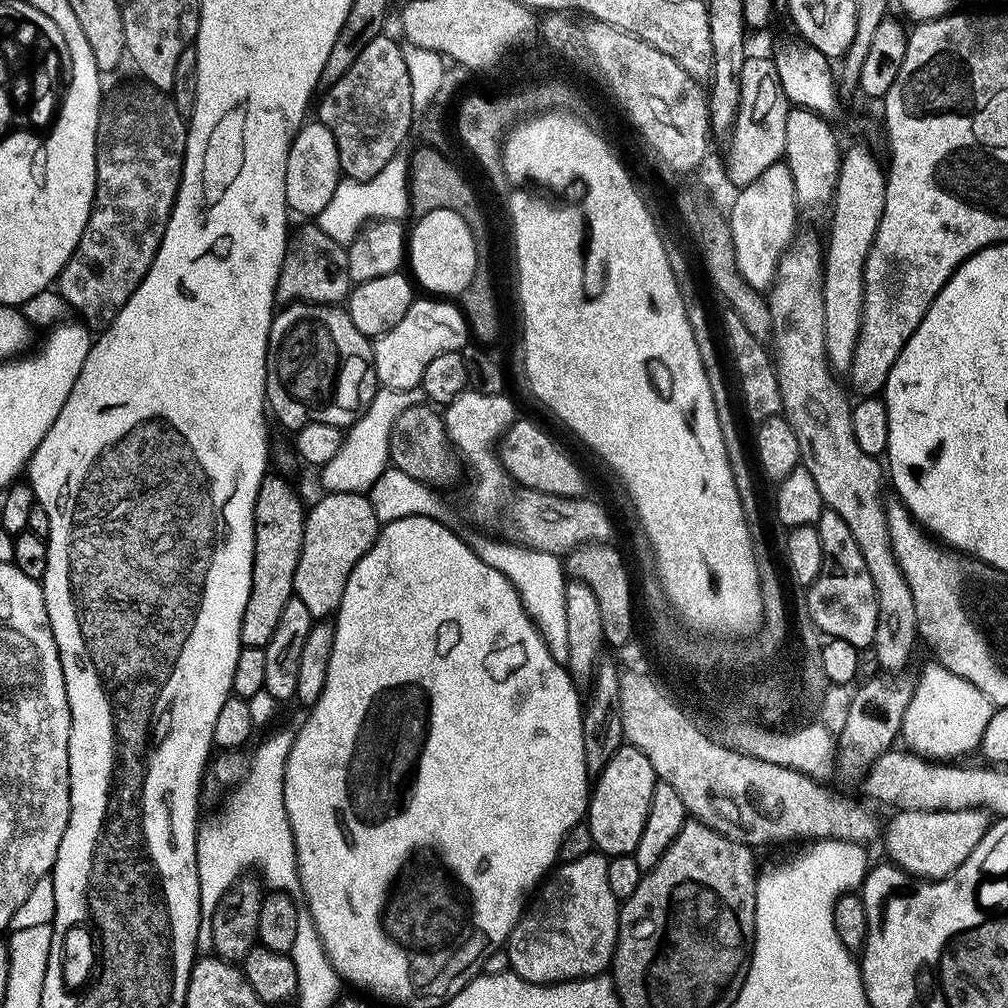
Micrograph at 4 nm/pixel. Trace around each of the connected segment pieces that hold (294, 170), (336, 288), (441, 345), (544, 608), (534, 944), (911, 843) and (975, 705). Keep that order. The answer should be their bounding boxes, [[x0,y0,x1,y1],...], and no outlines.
[[286,122,342,218],[276,222,352,305],[372,298,470,391],[466,532,568,665],[506,854,620,984],[882,808,990,882],[902,674,994,762]]

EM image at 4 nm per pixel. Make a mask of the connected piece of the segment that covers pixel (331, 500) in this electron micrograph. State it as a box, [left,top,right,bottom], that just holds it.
[293,493,382,618]

